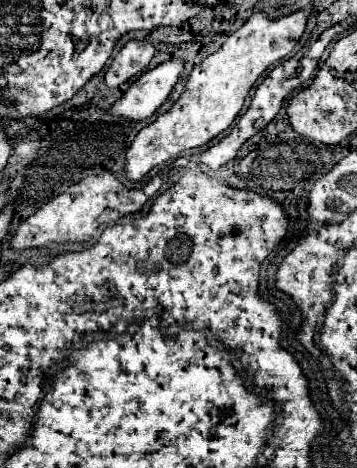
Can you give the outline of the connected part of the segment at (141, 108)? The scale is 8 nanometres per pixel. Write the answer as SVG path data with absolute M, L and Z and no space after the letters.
M169 59L159 63L155 69L145 71L111 107L111 113L133 121L151 117L173 91L183 67L185 63L181 59Z

